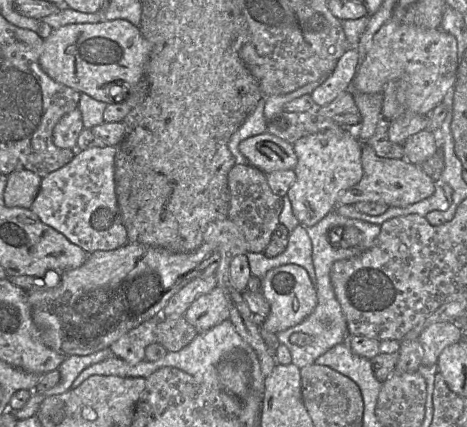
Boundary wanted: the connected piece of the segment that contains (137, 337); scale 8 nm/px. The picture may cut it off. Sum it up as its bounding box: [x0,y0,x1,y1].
[109,318,161,365]

